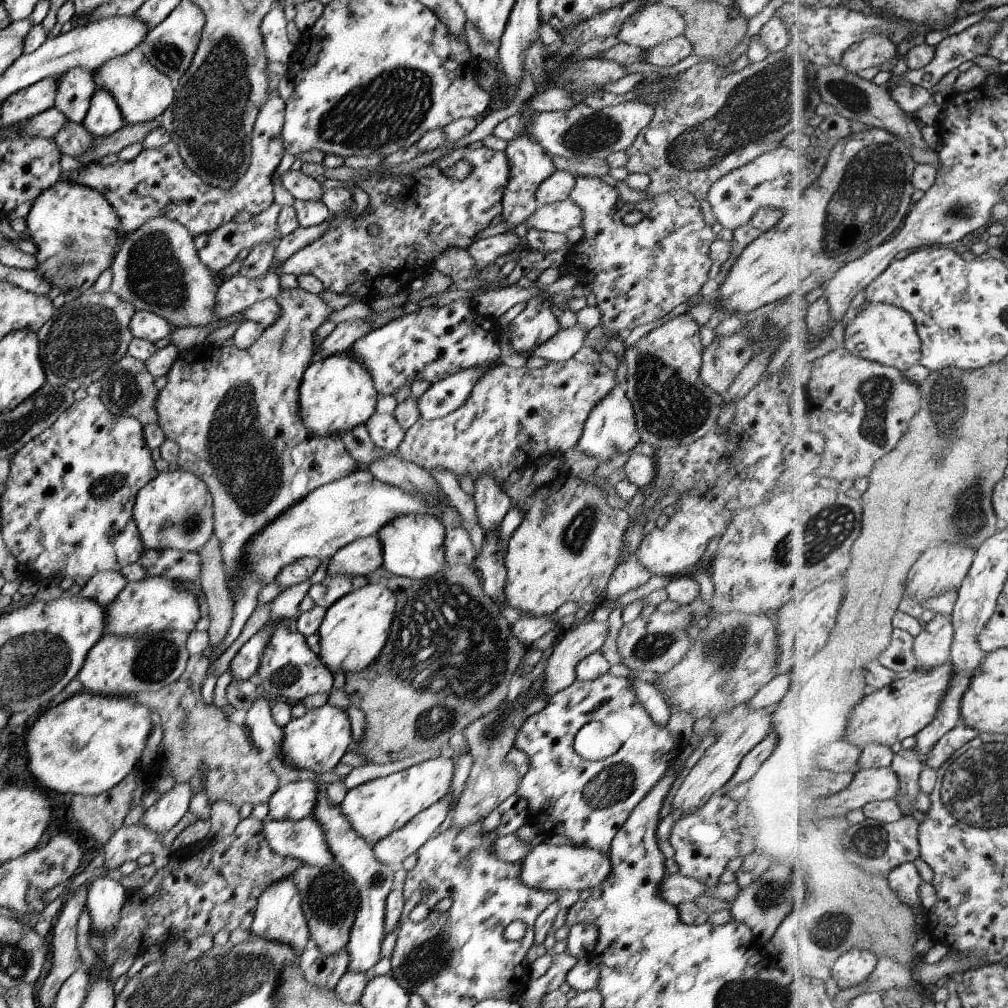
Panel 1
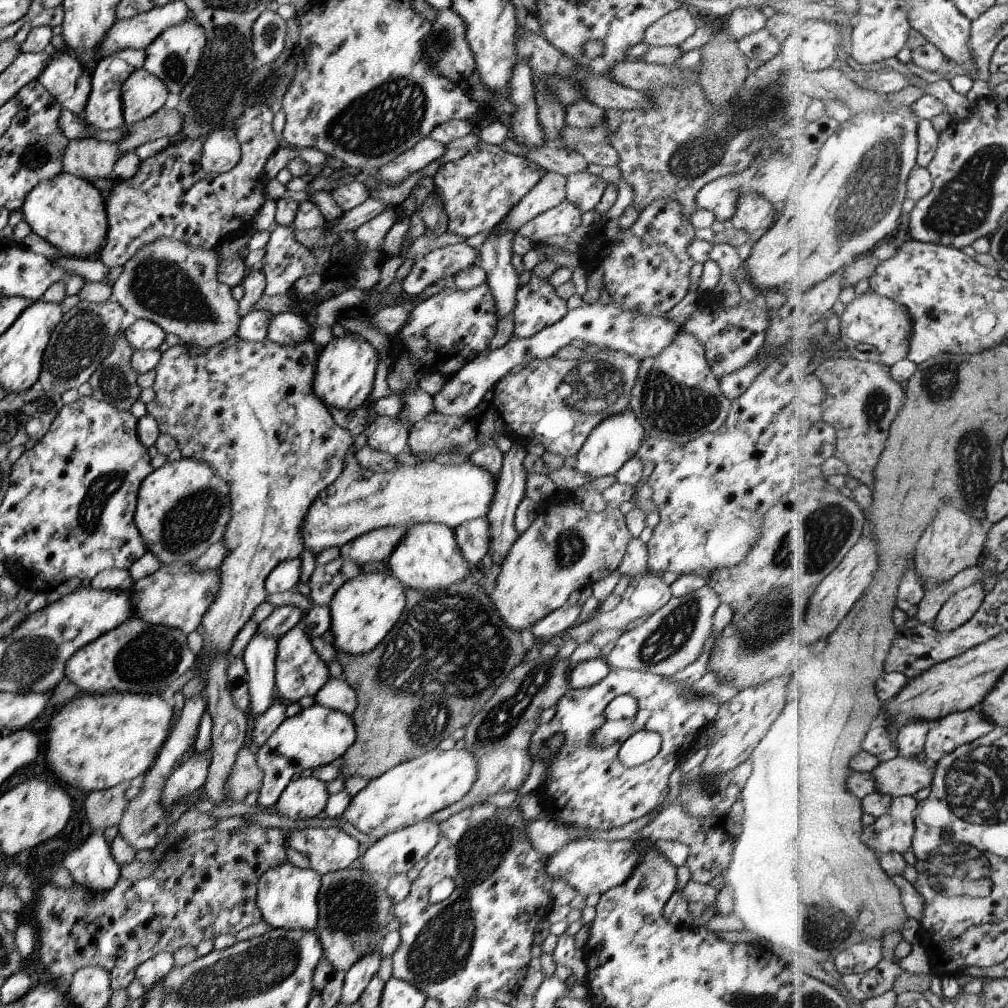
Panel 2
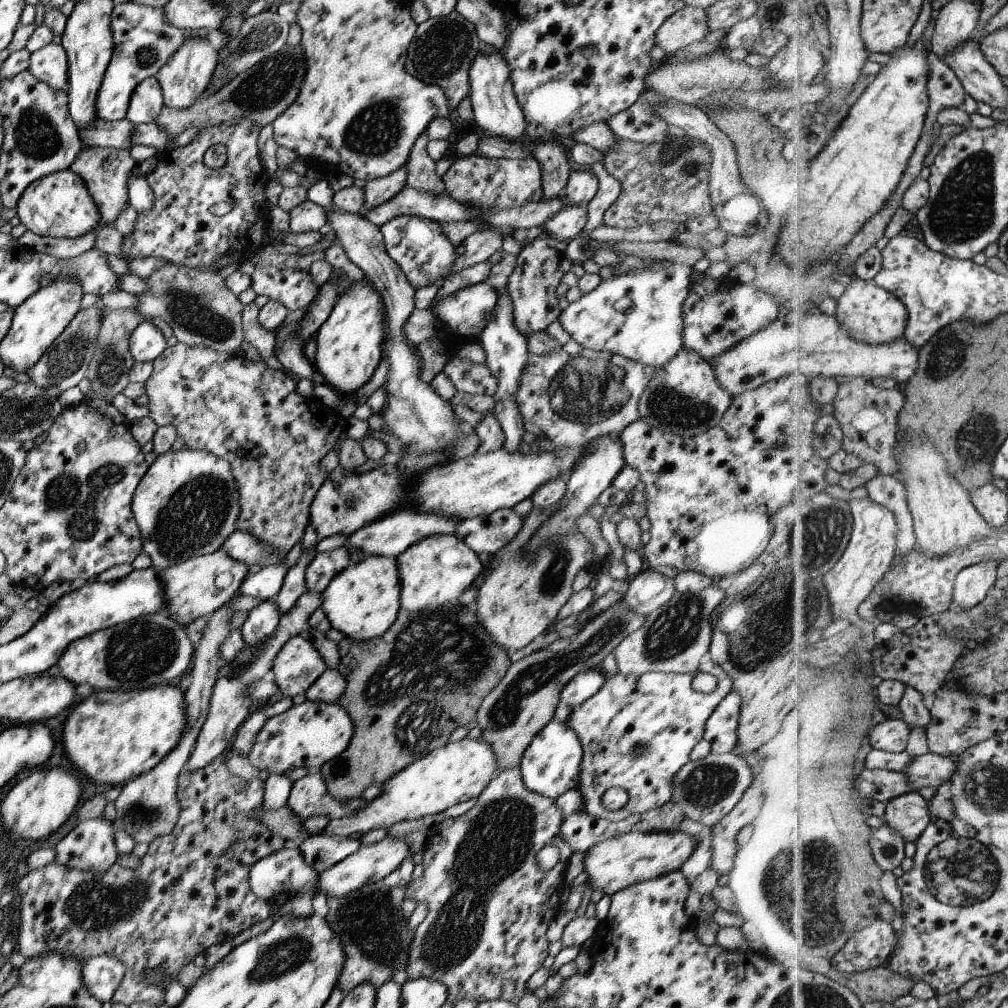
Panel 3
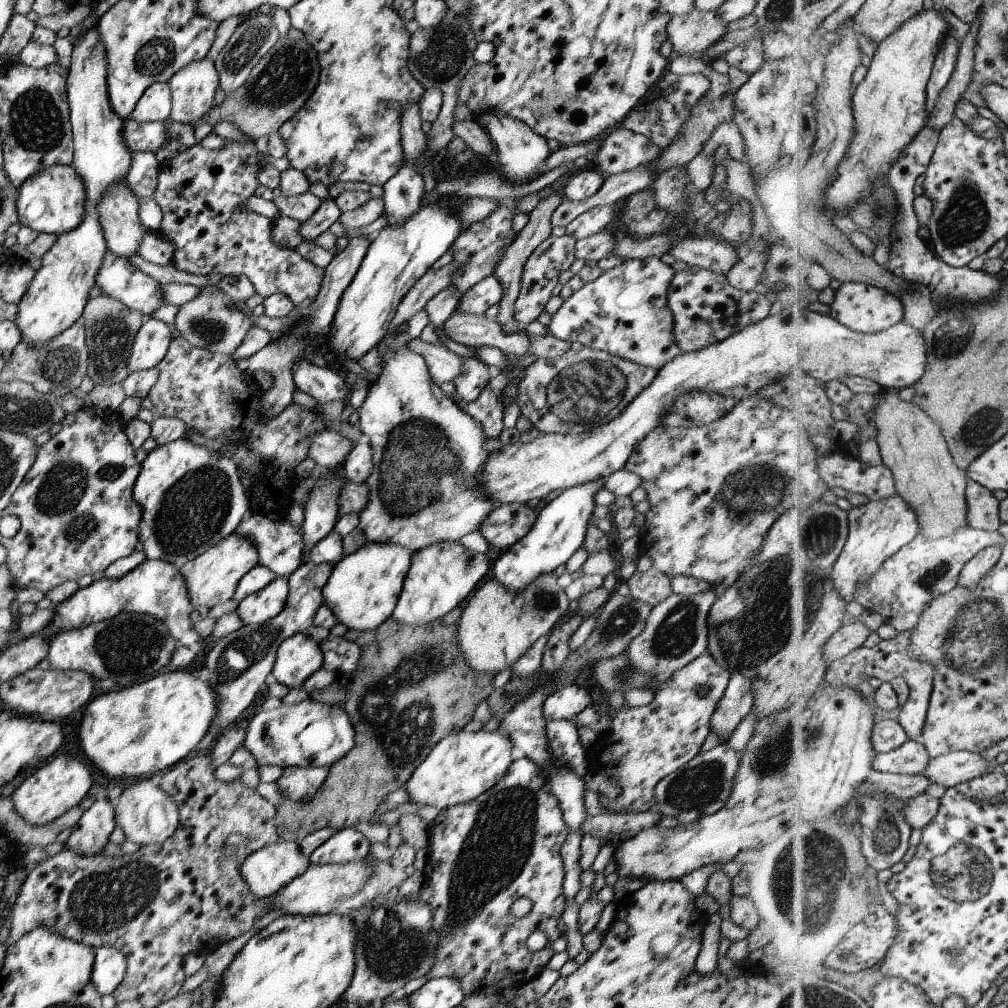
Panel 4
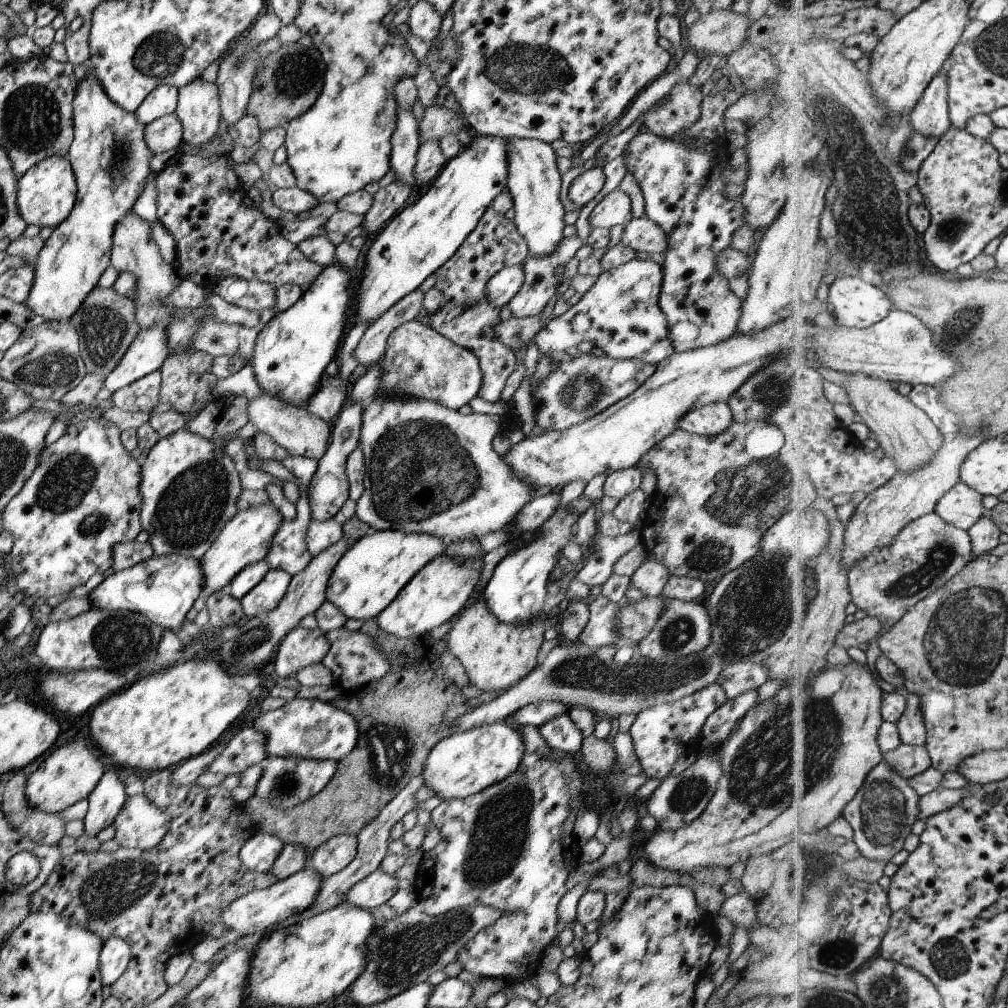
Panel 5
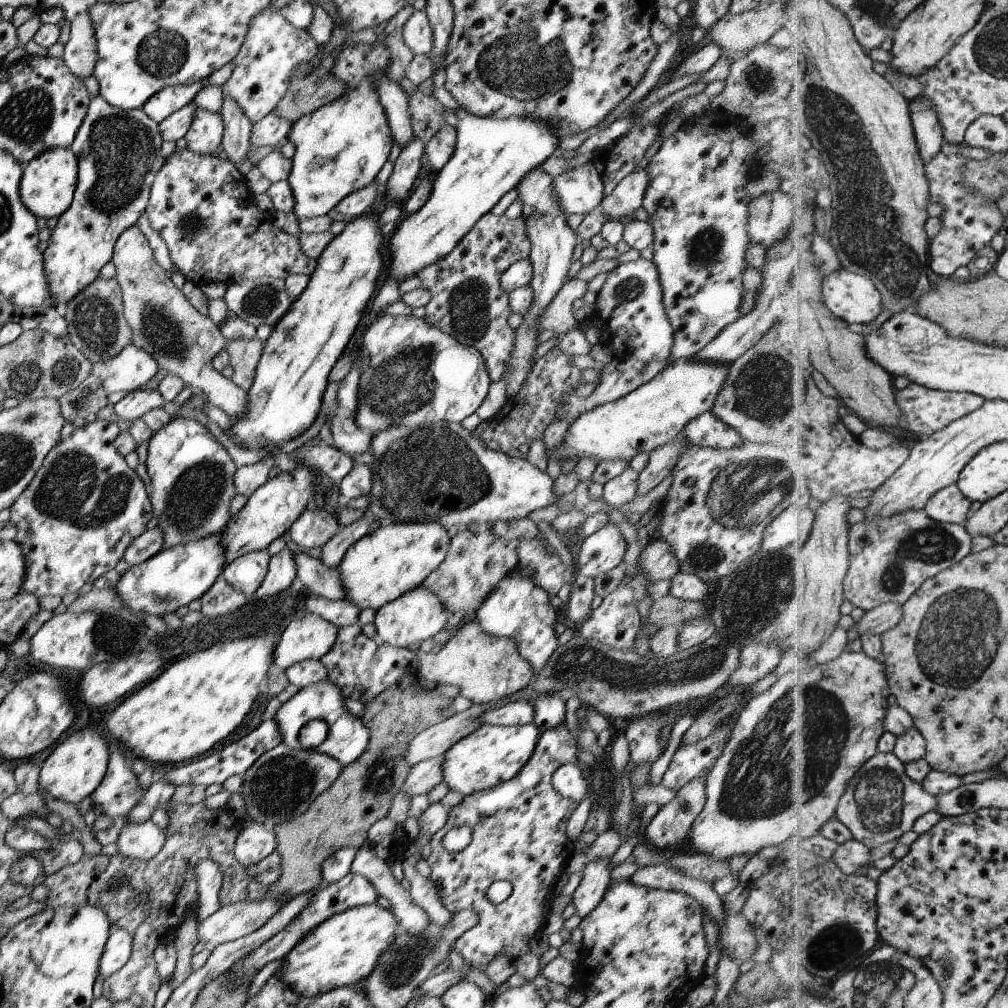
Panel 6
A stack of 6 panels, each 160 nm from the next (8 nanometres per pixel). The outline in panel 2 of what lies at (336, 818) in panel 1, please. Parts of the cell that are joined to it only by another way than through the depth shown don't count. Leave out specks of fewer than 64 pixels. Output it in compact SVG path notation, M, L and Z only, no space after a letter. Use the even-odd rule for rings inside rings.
M371 951L361 955L358 961L355 961L345 972L341 997L339 1001L350 1005L357 1001L357 997L369 982L369 979L375 975L379 968L379 951Z

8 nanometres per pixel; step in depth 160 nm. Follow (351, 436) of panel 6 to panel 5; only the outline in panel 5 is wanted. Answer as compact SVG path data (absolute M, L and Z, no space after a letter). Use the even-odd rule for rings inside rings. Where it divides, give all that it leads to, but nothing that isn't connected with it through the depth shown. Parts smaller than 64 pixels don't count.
M323 372L319 378L319 388L309 396L306 410L329 425L335 420L348 397L349 384L339 380L338 376L329 376Z

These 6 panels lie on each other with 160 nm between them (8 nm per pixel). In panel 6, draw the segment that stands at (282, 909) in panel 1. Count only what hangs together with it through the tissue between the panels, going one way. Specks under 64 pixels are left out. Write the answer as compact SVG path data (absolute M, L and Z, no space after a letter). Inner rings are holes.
M246 821L234 843L234 858L245 868L260 862L276 848L276 837L268 825Z

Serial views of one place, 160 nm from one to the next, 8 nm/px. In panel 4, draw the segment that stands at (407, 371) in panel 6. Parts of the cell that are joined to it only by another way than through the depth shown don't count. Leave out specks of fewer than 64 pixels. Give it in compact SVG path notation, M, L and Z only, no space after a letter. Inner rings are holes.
M409 338L409 342L405 346L407 346L407 350L419 354L425 360L433 386L439 386L443 382L453 382L457 378L457 374L461 372L463 358L449 352L442 345L426 343L420 338Z

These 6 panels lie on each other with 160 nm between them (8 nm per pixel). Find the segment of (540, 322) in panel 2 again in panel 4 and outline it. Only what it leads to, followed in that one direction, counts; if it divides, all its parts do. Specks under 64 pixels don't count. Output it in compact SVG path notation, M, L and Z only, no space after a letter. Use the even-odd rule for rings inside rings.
M550 235L529 254L522 267L519 293L513 302L513 318L517 324L527 325L544 311L545 304L551 297L551 291L558 283L559 274L569 269L575 260L575 254L573 254L575 242L575 239L566 235L559 238Z

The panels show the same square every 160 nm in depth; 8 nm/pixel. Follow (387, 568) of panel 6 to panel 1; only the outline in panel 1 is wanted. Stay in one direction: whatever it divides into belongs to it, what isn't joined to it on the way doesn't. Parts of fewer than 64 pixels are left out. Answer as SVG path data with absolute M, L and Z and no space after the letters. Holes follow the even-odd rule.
M367 584L341 596L325 609L319 624L319 660L331 675L337 671L352 672L366 668L377 658L389 635L389 626L396 608L395 596L380 584Z

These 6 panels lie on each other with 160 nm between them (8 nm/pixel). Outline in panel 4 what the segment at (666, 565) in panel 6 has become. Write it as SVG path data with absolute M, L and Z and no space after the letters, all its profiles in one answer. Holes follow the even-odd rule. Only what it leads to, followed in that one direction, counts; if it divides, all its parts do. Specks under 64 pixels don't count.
M652 567L645 572L635 571L624 583L629 589L628 597L649 604L651 607L672 594L670 578Z

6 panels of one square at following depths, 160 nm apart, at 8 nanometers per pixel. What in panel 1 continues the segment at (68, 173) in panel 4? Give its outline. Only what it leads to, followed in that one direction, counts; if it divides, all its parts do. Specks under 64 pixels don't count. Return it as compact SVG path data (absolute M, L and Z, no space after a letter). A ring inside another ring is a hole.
M61 178L47 190L43 190L35 198L25 216L26 236L35 246L35 260L37 260L37 274L48 283L49 288L55 287L65 293L66 290L75 290L83 295L90 291L93 283L103 270L111 265L123 237L117 232L119 218L115 210L107 204L107 200L93 188L75 184L71 180Z

